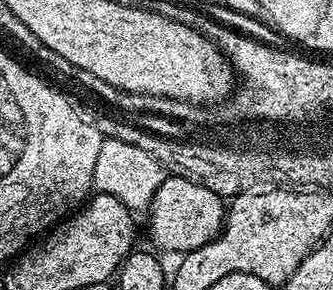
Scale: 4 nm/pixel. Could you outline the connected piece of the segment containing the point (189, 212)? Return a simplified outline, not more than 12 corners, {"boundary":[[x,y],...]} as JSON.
{"boundary":[[168,175],[149,205],[154,247],[182,254],[222,232],[225,200]]}

